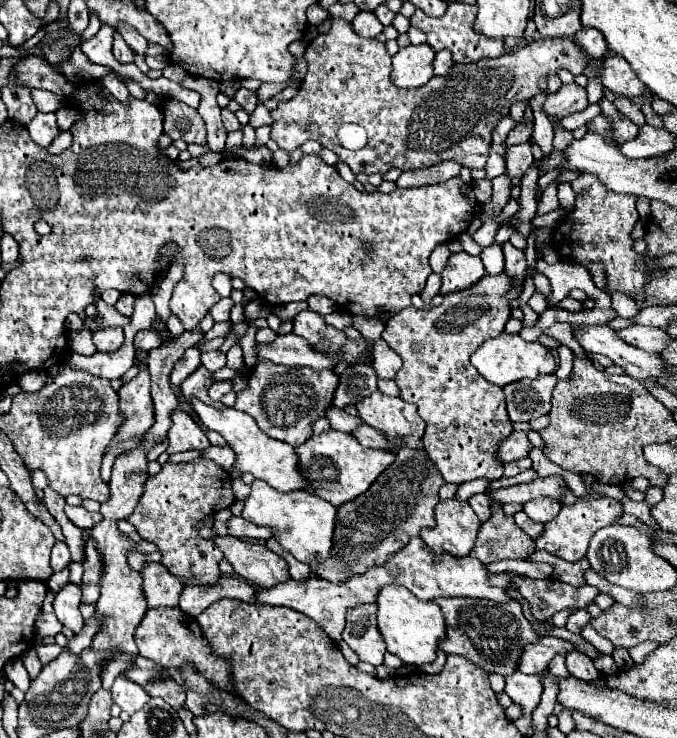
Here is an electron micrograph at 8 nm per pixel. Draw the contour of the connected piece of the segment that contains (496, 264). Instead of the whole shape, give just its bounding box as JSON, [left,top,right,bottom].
[480,244,504,274]

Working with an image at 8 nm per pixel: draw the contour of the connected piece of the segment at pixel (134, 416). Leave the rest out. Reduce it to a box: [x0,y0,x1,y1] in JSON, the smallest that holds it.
[108,370,154,450]

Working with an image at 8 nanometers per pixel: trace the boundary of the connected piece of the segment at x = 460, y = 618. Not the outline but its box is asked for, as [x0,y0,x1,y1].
[436,598,538,678]

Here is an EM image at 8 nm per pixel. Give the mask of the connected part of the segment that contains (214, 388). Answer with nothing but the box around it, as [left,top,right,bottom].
[208,380,232,400]

